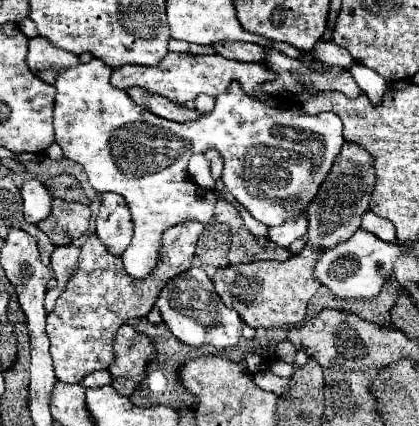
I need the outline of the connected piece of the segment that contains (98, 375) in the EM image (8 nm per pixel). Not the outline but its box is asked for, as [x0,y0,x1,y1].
[79,370,111,388]

